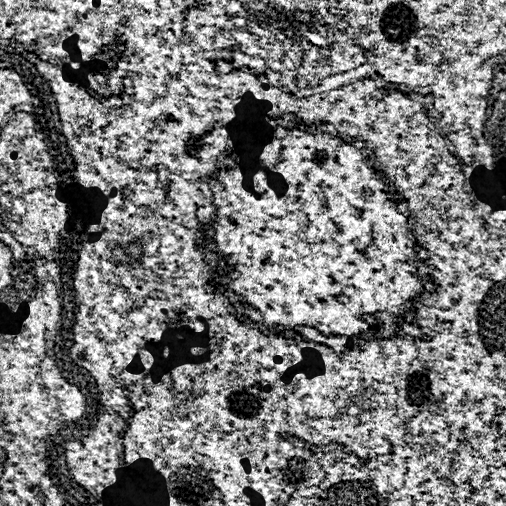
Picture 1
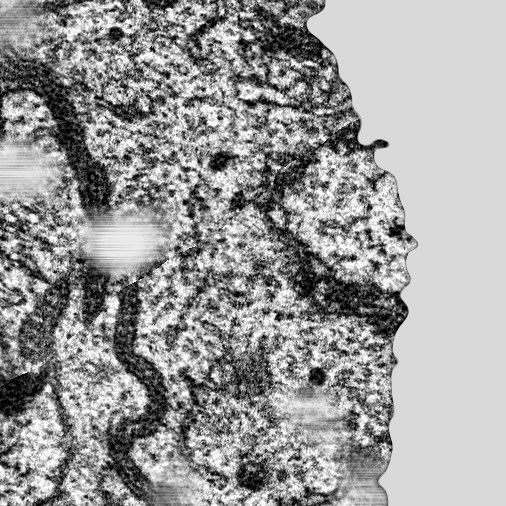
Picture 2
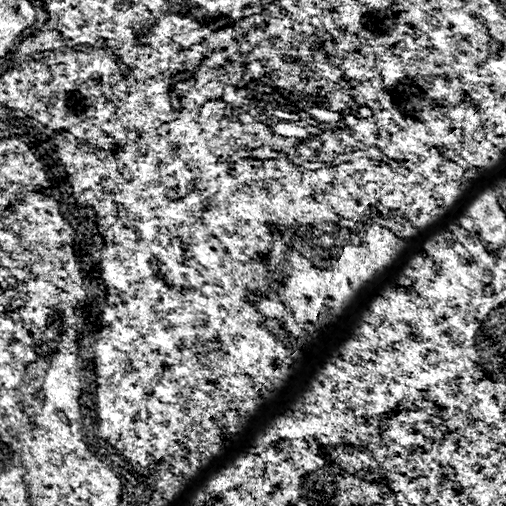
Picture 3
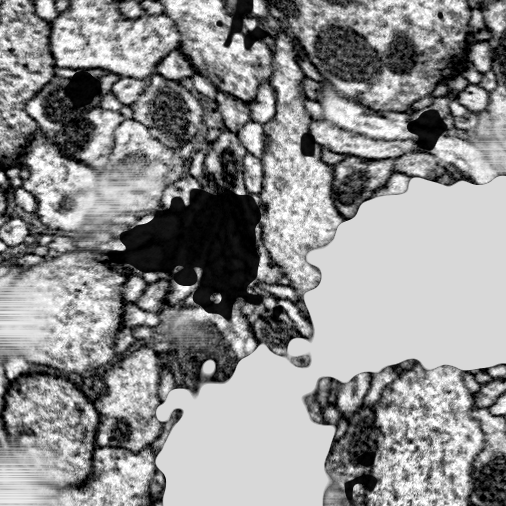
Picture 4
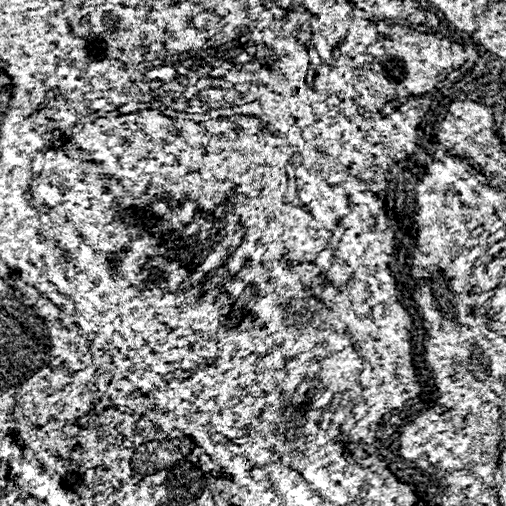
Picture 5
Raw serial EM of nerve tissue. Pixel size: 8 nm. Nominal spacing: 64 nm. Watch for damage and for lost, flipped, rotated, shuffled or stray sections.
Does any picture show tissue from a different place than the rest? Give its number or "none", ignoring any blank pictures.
4

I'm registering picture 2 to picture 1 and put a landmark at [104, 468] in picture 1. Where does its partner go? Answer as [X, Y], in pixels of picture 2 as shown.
[166, 461]

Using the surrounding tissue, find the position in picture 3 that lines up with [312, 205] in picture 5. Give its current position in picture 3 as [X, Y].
[182, 237]

